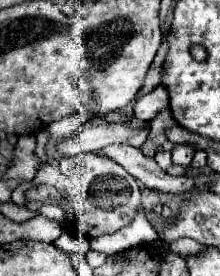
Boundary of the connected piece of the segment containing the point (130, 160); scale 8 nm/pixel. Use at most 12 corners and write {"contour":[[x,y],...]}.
{"contour":[[108,145],[96,153],[120,163],[144,187],[182,195],[190,177],[164,173],[154,159],[130,145]]}

